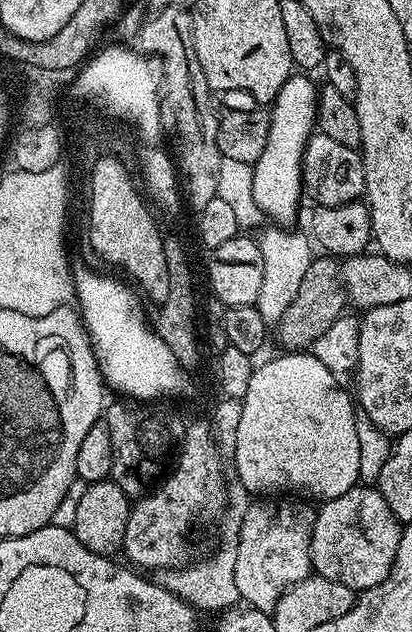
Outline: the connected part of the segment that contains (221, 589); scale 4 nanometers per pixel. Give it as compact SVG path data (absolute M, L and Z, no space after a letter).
M237 482L231 483L228 488L228 507L224 512L224 515L226 514L227 516L226 529L222 532L222 541L219 542L214 556L208 557L207 560L196 561L197 559L195 559L189 566L183 566L177 570L163 571L161 573L162 577L160 577L162 587L170 591L173 596L178 597L179 600L185 600L187 604L193 606L202 614L205 614L205 612L219 613L227 607L228 602L237 601L239 599L239 594L236 590L238 526L242 523L242 516L245 514L247 506L251 503L251 497L246 489Z

